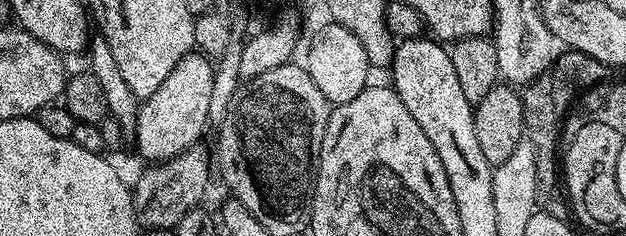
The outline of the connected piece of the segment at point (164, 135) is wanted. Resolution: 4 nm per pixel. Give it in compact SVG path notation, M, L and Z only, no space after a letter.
M192 53L186 55L179 61L173 73L161 81L161 85L153 94L140 104L140 109L136 115L134 142L137 141L137 149L140 155L147 159L147 163L154 165L164 163L166 159L177 157L185 153L190 147L196 146L203 135L203 130L209 127L209 100L213 97L213 77L215 67L212 60L202 53Z

